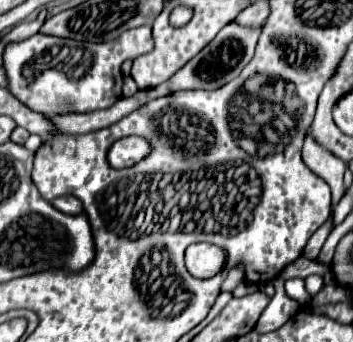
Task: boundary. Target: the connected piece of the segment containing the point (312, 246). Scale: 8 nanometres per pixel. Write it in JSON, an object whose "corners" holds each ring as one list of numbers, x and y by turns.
{"corners":[[333,212,330,213,327,221,319,227,316,232,308,240,304,248,303,255,309,259,316,259,321,251,321,248,333,229,332,219]]}

